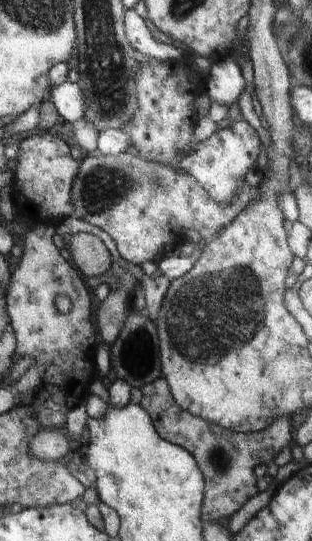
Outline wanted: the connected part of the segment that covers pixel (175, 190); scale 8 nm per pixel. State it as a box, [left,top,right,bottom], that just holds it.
[70,151,252,266]

